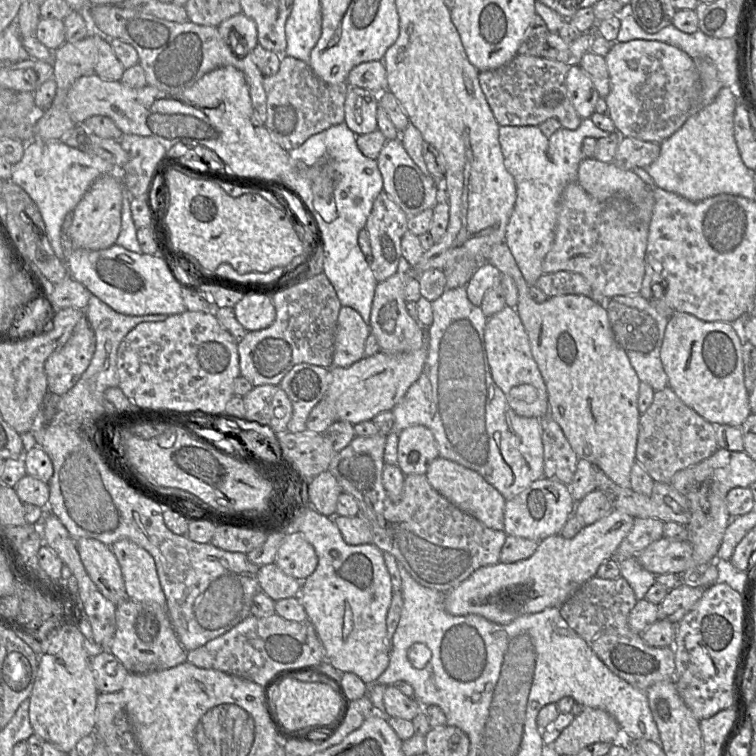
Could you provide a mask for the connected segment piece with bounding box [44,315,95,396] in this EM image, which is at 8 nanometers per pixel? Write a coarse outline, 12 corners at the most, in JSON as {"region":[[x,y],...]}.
{"region":[[86,315],[45,362],[48,392],[62,396],[95,352]]}

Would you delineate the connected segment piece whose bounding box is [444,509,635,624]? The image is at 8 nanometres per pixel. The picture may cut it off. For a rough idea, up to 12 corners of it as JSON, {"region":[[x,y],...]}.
{"region":[[613,509],[527,559],[444,594],[455,616],[507,624],[560,608],[614,557],[634,520]]}

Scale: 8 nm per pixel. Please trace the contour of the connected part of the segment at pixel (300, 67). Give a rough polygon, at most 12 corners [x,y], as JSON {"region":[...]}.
{"region":[[283,55],[264,77],[265,127],[284,150],[345,122],[347,82]]}

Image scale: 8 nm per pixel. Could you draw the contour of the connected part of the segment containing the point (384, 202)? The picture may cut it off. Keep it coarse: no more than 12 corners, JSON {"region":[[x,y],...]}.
{"region":[[382,191],[365,226],[378,283],[397,273],[404,211]]}

